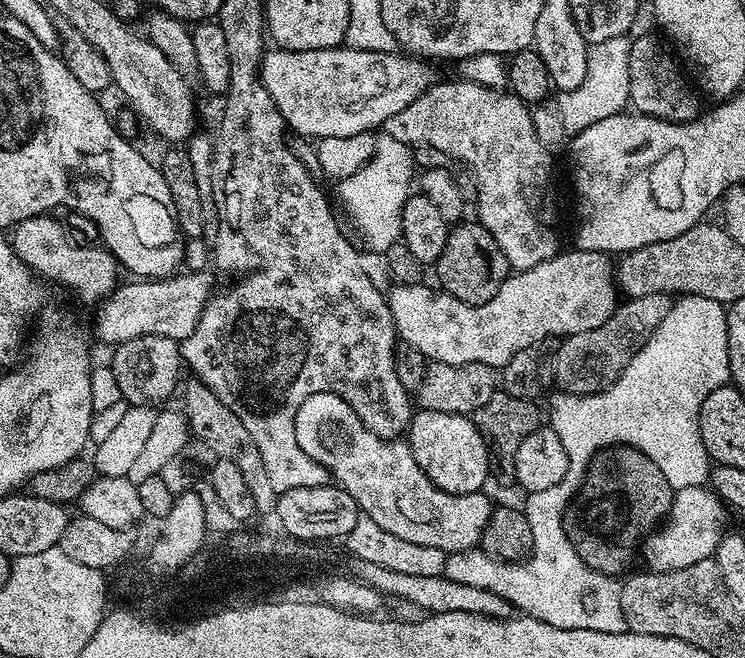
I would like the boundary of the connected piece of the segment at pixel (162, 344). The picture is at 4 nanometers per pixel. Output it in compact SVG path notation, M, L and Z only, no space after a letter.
M150 334L142 338L130 338L126 342L115 345L110 367L118 382L121 397L129 405L146 404L160 406L163 400L172 396L172 391L181 383L180 345L170 338L162 338L158 334Z

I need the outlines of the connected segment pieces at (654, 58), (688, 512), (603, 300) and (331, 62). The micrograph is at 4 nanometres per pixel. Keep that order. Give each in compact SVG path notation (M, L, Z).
M640 36L637 40L633 39L628 62L628 95L631 107L643 116L672 120L675 124L687 124L700 115L701 97L690 83L689 77L682 71L681 65L673 60L664 53L663 46L654 37Z
M699 484L698 486L686 486L677 488L672 494L672 505L667 516L655 530L648 533L642 541L642 556L649 569L654 572L673 572L682 570L686 566L694 566L694 562L711 560L716 555L716 547L720 539L726 535L724 519L727 518L729 509L723 500L712 491L711 487Z
M581 248L571 251L561 250L554 258L538 262L538 266L513 271L504 279L502 286L498 286L498 294L494 294L490 302L481 304L467 304L443 290L432 293L424 282L396 284L393 292L389 291L386 296L390 314L396 323L396 335L403 343L414 346L414 350L422 350L430 362L446 362L450 366L485 364L500 370L506 362L510 362L510 358L514 358L514 354L518 354L518 350L543 345L548 342L544 340L551 336L563 338L600 328L602 322L614 314L618 303L613 261L608 261L611 259L603 252Z
M273 47L265 51L260 61L260 80L270 90L270 96L278 106L284 123L300 135L313 141L322 138L346 138L350 134L375 133L398 110L406 110L414 98L421 96L426 89L438 83L438 76L431 63L424 58L406 54L396 56L395 51L375 52L365 48L323 48L322 50L286 50Z

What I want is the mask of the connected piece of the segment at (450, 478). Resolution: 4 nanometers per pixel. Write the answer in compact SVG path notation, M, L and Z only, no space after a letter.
M434 410L417 411L408 425L406 439L418 466L434 486L450 494L470 494L485 487L490 465L488 444L469 417Z

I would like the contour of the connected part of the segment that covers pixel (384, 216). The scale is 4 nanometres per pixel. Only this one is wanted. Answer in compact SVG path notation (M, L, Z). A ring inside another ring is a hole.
M380 134L376 136L374 154L358 174L339 181L335 185L340 195L340 204L346 215L352 219L358 235L364 239L365 249L373 248L380 254L387 253L390 246L401 243L402 206L406 206L408 197L414 188L413 149L398 142L393 136Z

